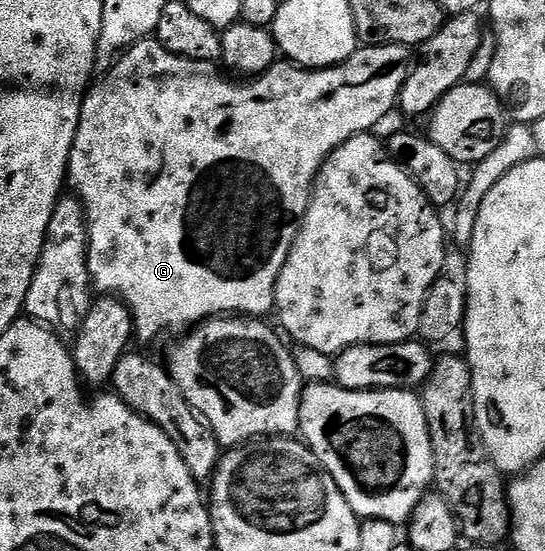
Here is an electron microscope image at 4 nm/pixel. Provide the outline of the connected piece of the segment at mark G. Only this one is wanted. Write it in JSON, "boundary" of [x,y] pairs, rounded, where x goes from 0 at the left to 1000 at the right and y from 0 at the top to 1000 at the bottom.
{"boundary":[[[273,69],[255,73],[244,87],[235,87],[228,93],[220,107],[207,116],[206,125],[189,132],[189,136],[163,158],[161,171],[154,178],[147,220],[143,221],[143,243],[136,243],[136,265],[128,272],[121,334],[136,350],[139,361],[147,365],[147,372],[152,374],[154,396],[161,403],[161,505],[167,521],[174,525],[178,532],[194,537],[213,537],[242,564],[246,610],[251,619],[286,617],[299,603],[323,603],[321,606],[330,606],[376,581],[402,577],[420,570],[453,570],[462,577],[477,577],[486,572],[483,566],[497,568],[501,561],[505,561],[506,506],[512,505],[517,483],[525,475],[525,468],[536,452],[536,443],[543,437],[543,426],[550,423],[550,403],[556,399],[558,390],[565,387],[565,368],[572,363],[572,338],[580,332],[580,318],[587,312],[587,303],[598,294],[598,287],[615,269],[628,265],[628,258],[635,258],[646,247],[681,241],[684,238],[683,230],[686,230],[688,225],[701,223],[703,218],[710,214],[712,201],[716,201],[717,196],[725,198],[728,194],[734,180],[734,165],[752,129],[752,102],[749,109],[749,94],[750,89],[739,80],[661,83],[655,85],[651,98],[648,98],[642,107],[617,116],[611,123],[560,127],[534,113],[508,113],[501,116],[490,131],[483,131],[479,138],[457,143],[453,149],[433,149],[440,152],[424,152],[424,149],[417,145],[420,140],[413,136],[394,114],[350,109],[349,105],[334,105],[327,98],[312,98],[312,91],[305,91],[305,83],[297,83],[284,69]]]}

